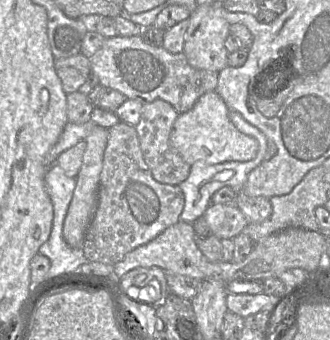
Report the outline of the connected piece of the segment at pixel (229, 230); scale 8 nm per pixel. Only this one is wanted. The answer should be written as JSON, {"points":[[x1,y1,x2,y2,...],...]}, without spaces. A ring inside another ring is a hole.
{"points":[[211,203,203,214,211,233,219,239,233,239,247,226,247,220,236,203]]}

